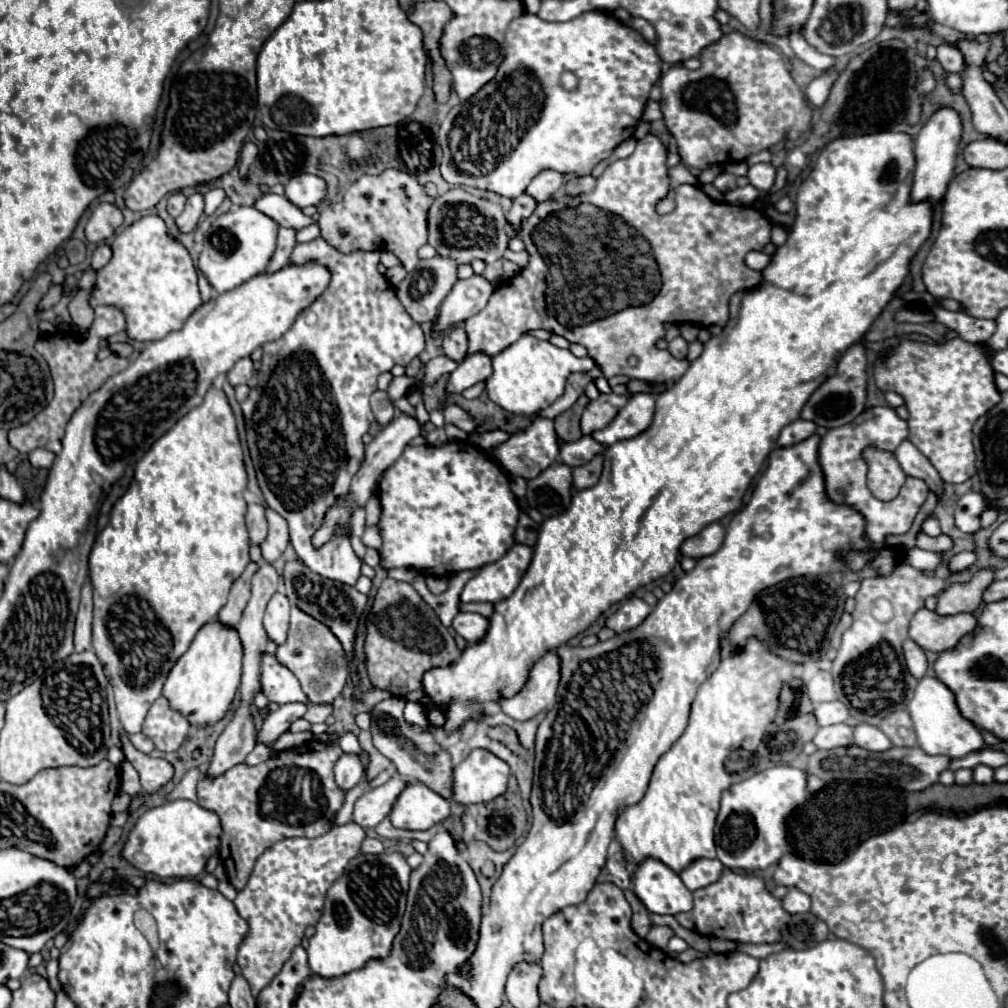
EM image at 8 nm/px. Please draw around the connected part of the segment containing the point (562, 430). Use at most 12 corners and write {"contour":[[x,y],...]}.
{"contour":[[581,395],[577,403],[553,419],[555,433],[565,443],[579,441],[579,419],[587,405]]}

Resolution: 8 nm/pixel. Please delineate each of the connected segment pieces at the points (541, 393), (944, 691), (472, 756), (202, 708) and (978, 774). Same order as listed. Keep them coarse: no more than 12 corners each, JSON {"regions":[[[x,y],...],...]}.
{"regions":[[[531,335],[493,357],[491,401],[515,415],[555,403],[575,357]],[[937,677],[905,707],[919,747],[957,759],[985,745]],[[473,749],[453,771],[461,805],[505,793],[509,765]],[[213,619],[171,667],[163,695],[191,725],[229,711],[237,629]],[[987,765],[973,769],[975,783],[991,783],[993,769]]]}

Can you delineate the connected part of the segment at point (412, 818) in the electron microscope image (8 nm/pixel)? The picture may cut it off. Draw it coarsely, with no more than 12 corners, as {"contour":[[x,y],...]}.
{"contour":[[409,781],[389,819],[425,831],[449,817],[449,801]]}

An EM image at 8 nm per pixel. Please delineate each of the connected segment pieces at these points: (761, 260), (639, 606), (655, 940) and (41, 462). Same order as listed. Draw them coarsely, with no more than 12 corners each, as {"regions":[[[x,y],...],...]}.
{"regions":[[[751,251],[745,257],[751,269],[765,269],[771,257],[761,251]],[[629,597],[605,625],[615,633],[641,625],[651,607]],[[653,927],[645,939],[665,949],[675,933],[671,927]],[[35,449],[29,455],[33,467],[51,467],[55,453]]]}

